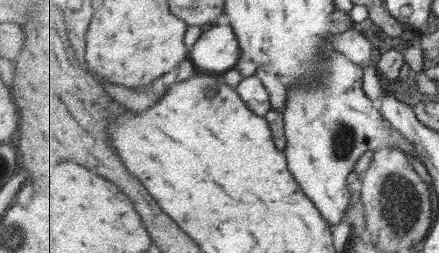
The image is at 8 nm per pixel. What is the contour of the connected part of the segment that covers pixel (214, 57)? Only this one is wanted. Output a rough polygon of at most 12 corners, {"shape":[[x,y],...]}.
{"shape":[[231,25],[202,33],[189,58],[204,72],[235,69],[242,47]]}

